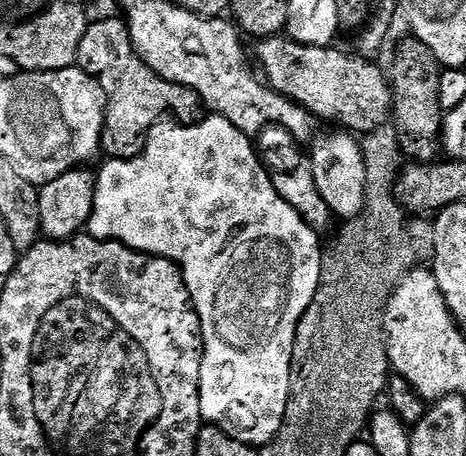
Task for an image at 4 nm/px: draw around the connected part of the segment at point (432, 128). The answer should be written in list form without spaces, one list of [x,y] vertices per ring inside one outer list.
[[[409,37],[401,41],[390,66],[392,89],[391,126],[396,129],[400,150],[412,163],[435,163],[442,155],[445,112],[440,104],[438,85],[441,66],[430,45]]]

